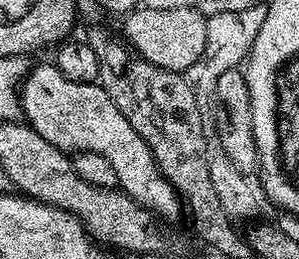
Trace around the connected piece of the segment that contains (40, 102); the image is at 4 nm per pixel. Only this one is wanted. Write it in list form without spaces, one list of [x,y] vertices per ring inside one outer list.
[[[55,63],[40,64],[29,67],[19,89],[20,110],[23,119],[46,142],[58,146],[64,152],[93,152],[102,154],[102,158],[110,158],[114,165],[114,174],[118,174],[118,187],[130,198],[134,198],[146,210],[155,212],[161,221],[176,220],[182,216],[180,196],[174,186],[160,173],[156,159],[152,156],[150,146],[126,122],[122,110],[110,102],[110,94],[102,90],[99,82],[87,84],[74,82],[56,68]]]

